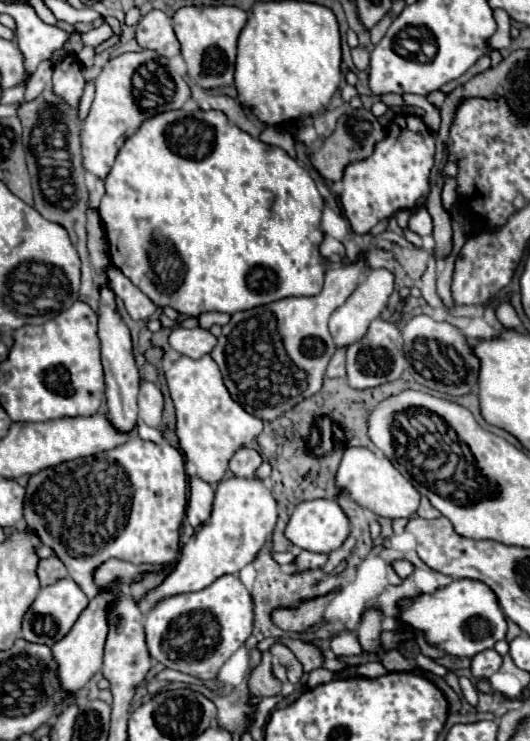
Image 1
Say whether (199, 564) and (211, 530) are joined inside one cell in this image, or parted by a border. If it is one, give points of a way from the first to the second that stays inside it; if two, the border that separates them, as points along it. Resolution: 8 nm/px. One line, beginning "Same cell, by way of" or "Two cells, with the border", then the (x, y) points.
Same cell, by way of (203, 547)

